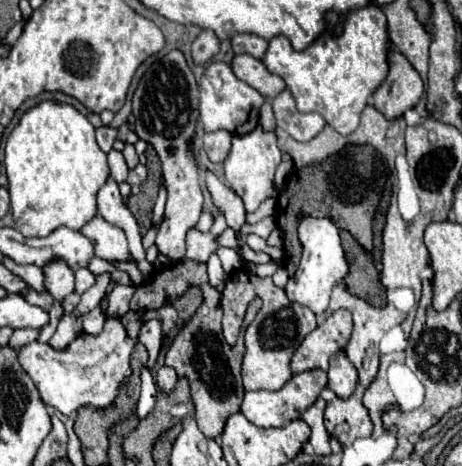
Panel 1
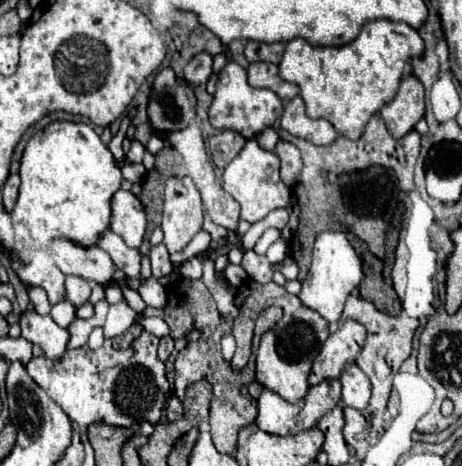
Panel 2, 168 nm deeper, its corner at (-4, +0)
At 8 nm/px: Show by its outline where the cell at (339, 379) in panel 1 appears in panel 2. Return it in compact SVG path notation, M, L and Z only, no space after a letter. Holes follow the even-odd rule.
M354 361L346 363L340 375L340 383L342 383L342 403L344 405L354 407L354 409L364 409L368 405L370 379Z

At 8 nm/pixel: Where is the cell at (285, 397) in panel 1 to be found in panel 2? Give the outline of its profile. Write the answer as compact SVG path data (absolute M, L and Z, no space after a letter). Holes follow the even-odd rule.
M324 379L324 383L312 385L306 395L298 401L298 403L286 403L282 397L278 397L276 393L264 389L262 395L258 397L258 417L256 417L256 425L266 431L266 433L274 433L274 435L290 435L290 433L300 433L304 429L310 429L318 423L318 419L328 413L332 407L336 407L340 403L340 381L338 379Z

